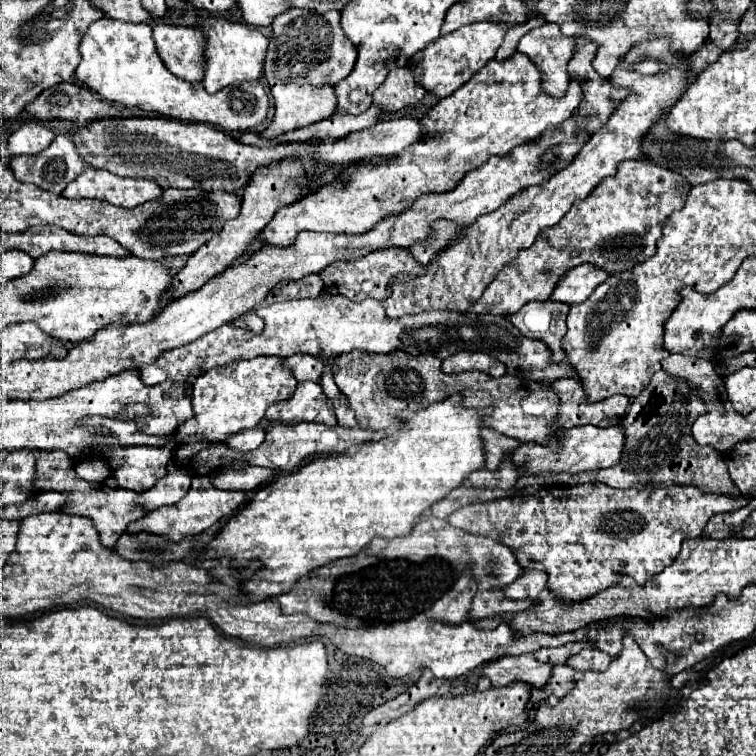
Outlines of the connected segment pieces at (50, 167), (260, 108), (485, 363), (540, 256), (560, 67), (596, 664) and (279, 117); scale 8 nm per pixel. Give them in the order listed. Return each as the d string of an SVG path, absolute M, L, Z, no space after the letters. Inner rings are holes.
M59 133L49 149L37 155L13 157L9 165L17 181L33 183L55 195L61 195L63 189L87 169L83 159L75 153L69 133Z
M103 17L87 29L80 41L79 51L83 61L79 64L77 79L81 83L87 83L89 89L95 91L105 101L119 103L125 107L137 107L137 109L159 113L163 117L171 117L171 119L179 119L179 121L209 123L209 125L217 125L227 131L241 131L241 133L247 129L253 131L257 125L261 125L267 119L269 97L267 97L267 91L261 81L243 81L239 89L237 89L237 85L223 87L215 95L209 95L201 83L181 81L171 71L167 71L161 57L157 55L155 41L151 37L151 27L147 23L125 23L125 21L117 21L111 17Z
M459 351L447 359L443 359L443 373L463 373L463 371L481 371L489 373L491 377L501 377L507 373L507 367L501 365L497 359L489 357L487 353L479 351Z
M623 161L615 177L601 181L601 185L597 185L587 199L577 201L555 227L543 229L529 249L507 263L467 313L513 315L529 301L545 301L549 293L553 293L557 277L561 277L565 269L573 269L581 263L591 263L609 273L633 269L637 263L653 257L665 219L675 209L683 209L689 189L691 185L679 173L649 161Z
M553 23L529 31L519 41L519 51L527 55L541 73L541 89L551 97L563 97L569 87L567 63L573 57L573 37L565 37Z
M583 649L579 655L567 661L567 665L575 671L605 671L609 663L611 663L611 657L597 649Z
M287 11L273 21L271 33L265 77L275 97L275 117L261 137L277 139L287 131L323 121L337 111L333 85L353 71L357 51L339 25L339 13L325 13L313 19L313 23L307 23L305 17L291 21L291 11Z

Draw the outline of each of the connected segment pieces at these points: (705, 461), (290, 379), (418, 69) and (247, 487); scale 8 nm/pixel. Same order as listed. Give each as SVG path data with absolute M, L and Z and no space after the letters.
M657 371L649 387L633 399L621 423L625 429L625 453L621 453L621 461L609 469L577 473L569 477L569 487L577 483L601 481L617 489L655 489L669 485L695 485L721 493L737 489L729 479L721 453L713 447L701 447L691 435L693 421L703 413L705 403L685 381L675 381L665 371Z
M255 357L231 361L221 369L197 377L193 383L193 409L195 415L179 427L177 443L189 441L189 437L205 437L205 441L225 441L229 435L241 429L255 427L269 405L289 399L297 387L295 375L283 365L281 357Z
M481 21L465 25L449 35L439 37L437 41L429 43L423 51L415 53L407 67L411 69L417 83L421 83L423 89L437 97L449 97L453 95L461 85L465 85L475 73L479 73L489 59L495 59L495 51L501 45L503 37L507 33L507 27L501 23Z
M247 467L241 471L227 471L223 475L211 477L215 487L221 489L243 489L243 491L253 491L261 485L265 485L269 479L273 479L275 471L265 469L265 467Z

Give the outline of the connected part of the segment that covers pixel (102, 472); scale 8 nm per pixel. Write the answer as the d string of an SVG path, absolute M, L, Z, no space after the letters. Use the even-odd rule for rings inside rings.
M93 457L93 461L91 459L81 461L75 467L75 471L77 477L85 481L105 481L111 475L111 469L105 465L105 461L101 461L101 457Z

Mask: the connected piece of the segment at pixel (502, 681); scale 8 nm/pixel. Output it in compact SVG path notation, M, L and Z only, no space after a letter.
M531 653L519 657L501 657L489 663L479 675L489 677L493 687L505 687L515 681L523 681L531 687L543 687L551 675L549 663L539 663Z

